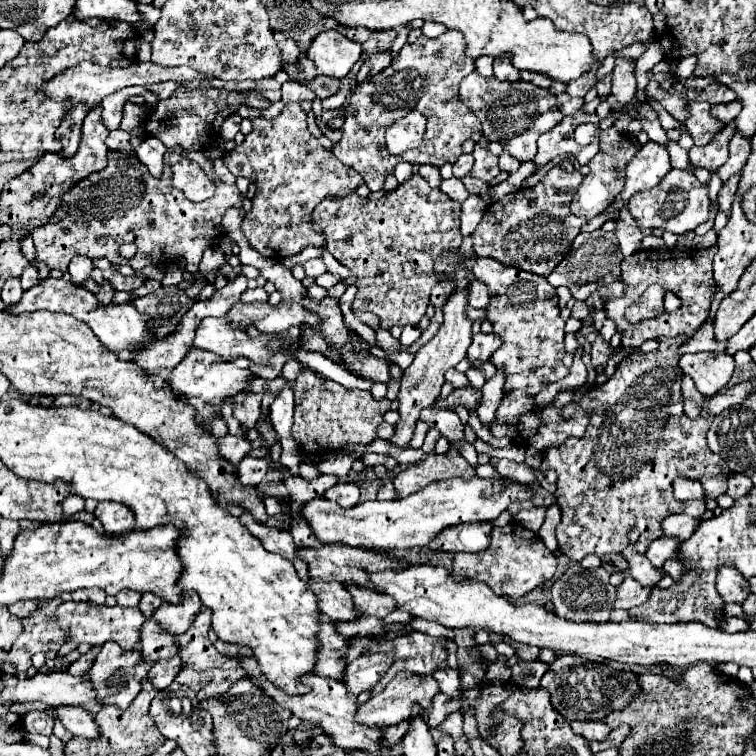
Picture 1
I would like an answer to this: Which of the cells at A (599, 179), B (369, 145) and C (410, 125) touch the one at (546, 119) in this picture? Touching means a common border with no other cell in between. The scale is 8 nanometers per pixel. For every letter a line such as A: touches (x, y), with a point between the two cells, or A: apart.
A: apart
B: touches (467, 106)
C: apart

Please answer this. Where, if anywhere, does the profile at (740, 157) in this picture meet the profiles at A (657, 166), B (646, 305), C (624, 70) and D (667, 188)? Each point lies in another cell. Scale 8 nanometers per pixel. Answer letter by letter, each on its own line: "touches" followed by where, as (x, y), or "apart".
A: apart
B: apart
C: apart
D: apart

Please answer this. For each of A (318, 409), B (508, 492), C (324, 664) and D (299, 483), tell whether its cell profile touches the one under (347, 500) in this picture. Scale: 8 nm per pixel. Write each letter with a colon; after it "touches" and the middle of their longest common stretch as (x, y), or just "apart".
A: apart
B: touches (338, 503)
C: apart
D: touches (328, 487)

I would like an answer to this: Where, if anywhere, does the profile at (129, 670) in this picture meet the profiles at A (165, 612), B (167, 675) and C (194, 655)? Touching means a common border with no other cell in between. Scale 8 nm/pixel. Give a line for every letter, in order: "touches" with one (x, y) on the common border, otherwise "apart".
A: apart
B: touches (148, 671)
C: apart

